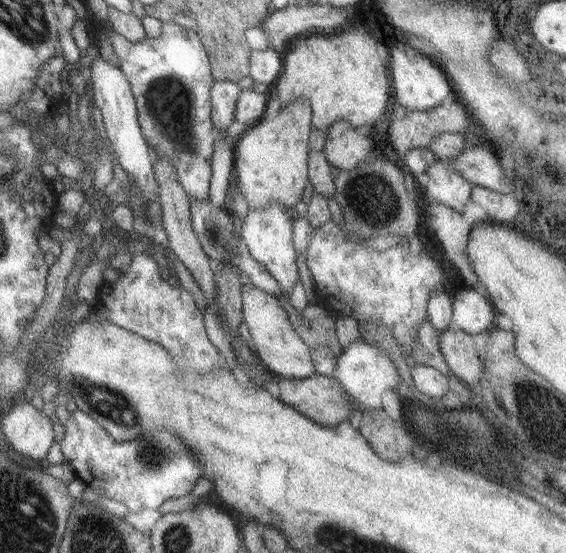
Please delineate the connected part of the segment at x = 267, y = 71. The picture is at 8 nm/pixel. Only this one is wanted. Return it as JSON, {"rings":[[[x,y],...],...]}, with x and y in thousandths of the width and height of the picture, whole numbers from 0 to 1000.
{"rings":[[[482,89],[466,92],[443,90],[440,101],[442,139],[451,148],[468,150],[477,157],[491,143],[498,128],[498,98]]]}

